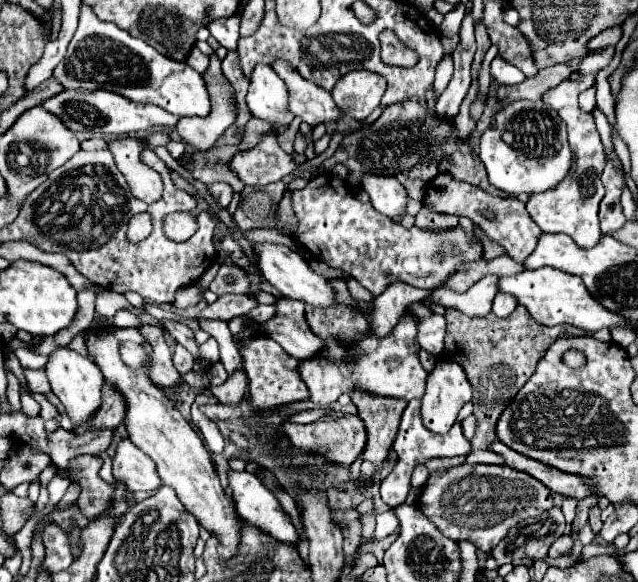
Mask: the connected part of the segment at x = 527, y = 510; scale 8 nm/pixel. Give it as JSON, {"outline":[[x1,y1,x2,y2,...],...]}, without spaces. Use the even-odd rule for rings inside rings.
{"outline":[[455,465,433,471,417,499,419,509,449,539,471,541,479,551,491,553,507,531,527,517,541,515,553,505,551,491,535,477,507,465]]}

